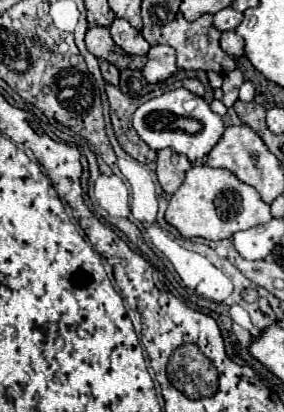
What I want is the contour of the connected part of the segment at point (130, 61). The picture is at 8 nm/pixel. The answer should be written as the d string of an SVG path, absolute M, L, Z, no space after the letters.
M93 26L93 28L87 30L85 46L95 58L107 60L119 70L123 70L123 68L141 70L145 66L145 60L147 60L147 56L131 56L125 50L121 50L113 42L113 38L109 34L109 28L101 28L101 26Z

